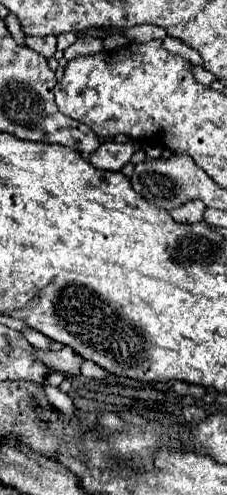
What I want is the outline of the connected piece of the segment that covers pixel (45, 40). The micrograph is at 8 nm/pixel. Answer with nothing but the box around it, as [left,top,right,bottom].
[25,35,57,57]

